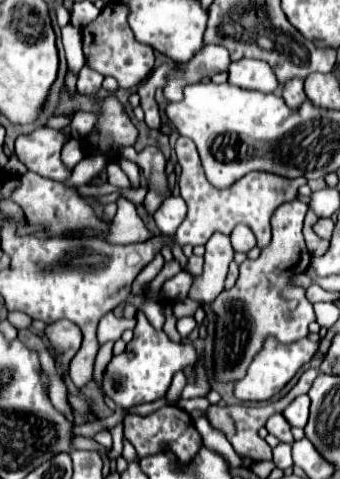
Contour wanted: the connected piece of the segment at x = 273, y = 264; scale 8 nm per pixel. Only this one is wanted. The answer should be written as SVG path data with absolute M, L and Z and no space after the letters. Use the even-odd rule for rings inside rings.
M297 199L277 207L271 219L271 243L261 249L257 259L245 259L239 265L239 279L235 287L219 293L219 297L211 303L211 311L217 319L213 377L219 383L235 383L243 379L255 355L263 349L267 337L275 337L279 343L293 343L305 337L307 325L315 321L315 309L305 297L305 287L293 283L293 275L305 273L311 263L311 255L301 233L305 213L307 205Z

